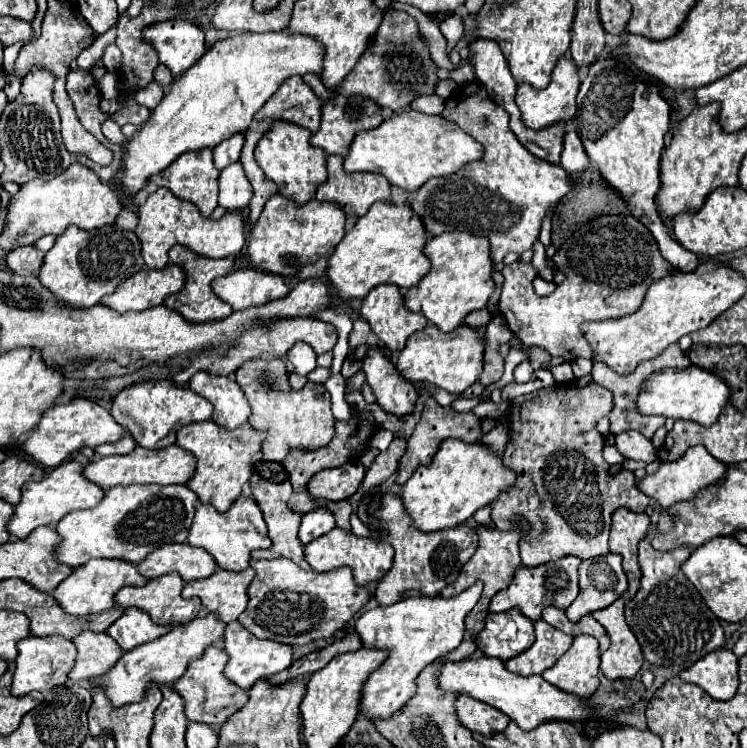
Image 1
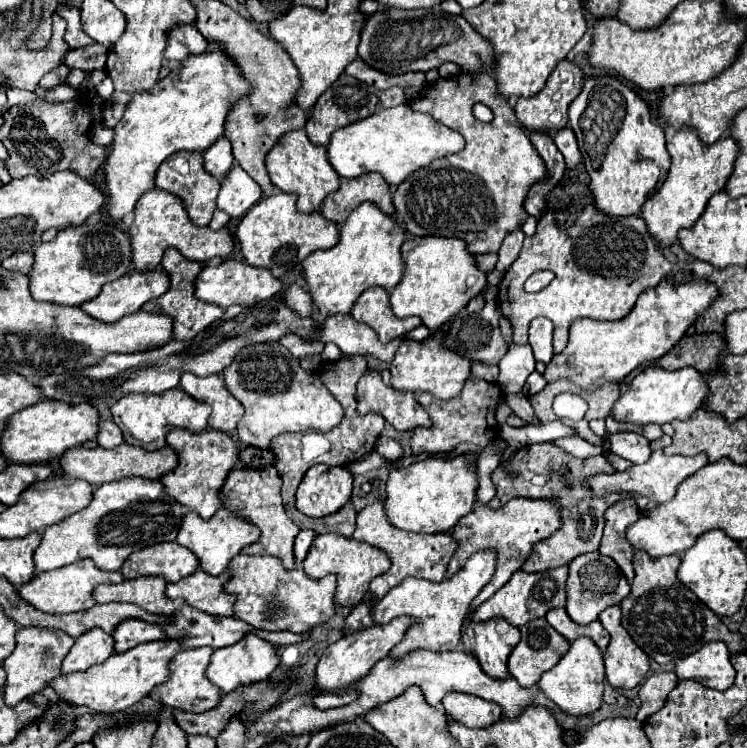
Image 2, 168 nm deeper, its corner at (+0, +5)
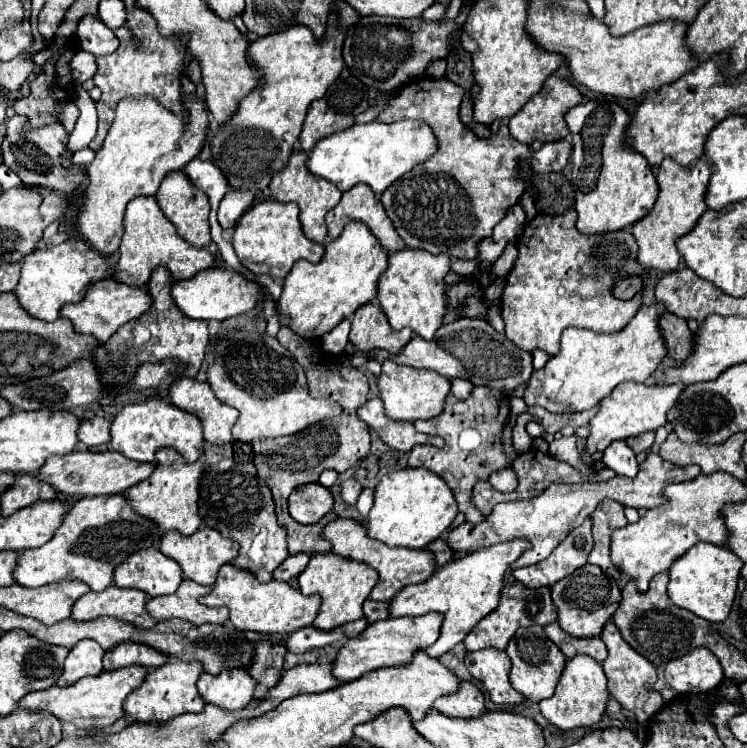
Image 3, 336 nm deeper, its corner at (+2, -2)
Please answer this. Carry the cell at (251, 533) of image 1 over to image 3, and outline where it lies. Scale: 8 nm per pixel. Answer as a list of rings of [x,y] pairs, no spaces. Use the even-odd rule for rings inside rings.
[[[201,525],[199,531],[193,533],[193,535],[189,535],[189,537],[181,535],[179,531],[167,531],[167,533],[163,535],[163,539],[161,539],[161,551],[163,551],[167,557],[175,559],[175,561],[181,565],[183,575],[185,575],[187,579],[193,579],[193,581],[197,581],[199,585],[213,585],[213,583],[217,581],[217,573],[219,573],[221,565],[231,563],[231,561],[237,557],[237,553],[239,553],[239,543],[223,537],[217,529],[211,529],[211,527]]]

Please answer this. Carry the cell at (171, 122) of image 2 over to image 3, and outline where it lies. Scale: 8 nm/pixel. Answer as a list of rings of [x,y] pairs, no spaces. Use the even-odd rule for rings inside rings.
[[[197,93],[193,95],[181,95],[181,103],[183,109],[187,111],[187,115],[177,115],[171,109],[163,107],[153,95],[143,95],[143,97],[125,97],[119,101],[117,105],[117,113],[115,113],[115,121],[103,141],[103,147],[97,151],[95,161],[87,167],[87,175],[89,175],[89,187],[85,189],[85,197],[83,197],[83,209],[79,211],[77,217],[77,229],[83,235],[85,241],[89,241],[99,253],[103,255],[111,255],[119,249],[121,237],[125,233],[123,227],[123,217],[125,217],[125,207],[131,199],[139,197],[139,195],[155,195],[163,177],[171,171],[183,169],[189,161],[193,161],[205,141],[209,139],[209,111],[207,111],[207,103],[201,101],[197,97]]]

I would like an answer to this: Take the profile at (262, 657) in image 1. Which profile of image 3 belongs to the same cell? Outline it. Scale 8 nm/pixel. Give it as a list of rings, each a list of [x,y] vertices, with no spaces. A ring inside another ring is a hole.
[[[235,667],[223,669],[219,675],[203,673],[197,687],[205,703],[213,703],[223,709],[241,709],[253,699],[257,681],[249,675],[249,669]]]

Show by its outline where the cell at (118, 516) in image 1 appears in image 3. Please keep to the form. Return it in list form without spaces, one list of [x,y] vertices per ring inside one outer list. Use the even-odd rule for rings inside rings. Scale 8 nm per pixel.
[[[115,493],[115,495],[97,495],[97,497],[83,497],[79,499],[71,511],[67,513],[67,517],[63,519],[61,527],[55,531],[53,539],[47,541],[45,545],[37,547],[37,549],[29,549],[23,551],[19,555],[17,561],[17,569],[15,569],[15,581],[23,587],[41,587],[47,583],[55,583],[61,579],[79,579],[83,583],[87,583],[93,591],[103,591],[113,583],[113,571],[119,563],[123,563],[129,555],[147,549],[147,547],[159,547],[161,543],[161,535],[165,531],[159,529],[159,525],[147,517],[141,517],[131,505],[129,499],[123,493]]]

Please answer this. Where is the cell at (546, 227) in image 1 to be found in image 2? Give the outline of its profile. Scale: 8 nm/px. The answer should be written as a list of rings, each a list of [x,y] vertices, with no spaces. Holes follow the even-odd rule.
[[[563,128],[555,134],[553,138],[557,150],[565,156],[565,166],[567,168],[575,168],[581,160],[581,152],[577,148],[577,140],[575,140],[575,134],[571,132],[571,128]]]

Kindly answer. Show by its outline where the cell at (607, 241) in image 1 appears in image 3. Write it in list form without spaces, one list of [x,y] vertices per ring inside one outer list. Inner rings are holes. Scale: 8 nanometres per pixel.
[[[569,209],[565,215],[537,215],[535,221],[523,231],[517,241],[519,257],[515,267],[509,271],[505,289],[501,295],[501,315],[505,321],[505,335],[521,349],[533,351],[543,349],[549,355],[559,353],[559,339],[563,329],[567,327],[583,327],[595,333],[615,333],[623,329],[637,309],[641,307],[645,285],[649,283],[649,273],[637,261],[637,241],[633,239],[629,229],[609,231],[609,233],[595,233],[585,235],[577,229],[577,211]],[[627,277],[641,277],[643,289],[629,301],[617,299],[613,295],[613,285]]]

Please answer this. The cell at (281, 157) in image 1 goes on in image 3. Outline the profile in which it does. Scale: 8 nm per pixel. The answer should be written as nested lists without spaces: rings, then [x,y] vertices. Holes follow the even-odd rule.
[[[293,151],[293,155],[289,157],[289,163],[273,175],[271,183],[269,183],[269,189],[271,189],[271,195],[277,199],[277,201],[295,201],[301,209],[299,213],[299,221],[303,225],[303,233],[311,239],[311,241],[319,241],[323,243],[325,237],[327,237],[327,229],[325,229],[325,213],[331,211],[339,199],[341,199],[341,191],[329,183],[327,179],[321,179],[321,177],[313,177],[311,171],[307,169],[307,153],[303,151]]]

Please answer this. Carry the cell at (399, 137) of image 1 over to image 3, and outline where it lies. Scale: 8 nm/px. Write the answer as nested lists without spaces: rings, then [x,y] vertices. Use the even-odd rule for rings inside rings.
[[[403,119],[395,123],[371,121],[365,125],[353,125],[345,131],[325,137],[317,147],[309,153],[307,169],[335,183],[341,191],[351,189],[357,183],[369,185],[375,193],[383,193],[389,185],[409,173],[415,165],[425,163],[437,151],[437,137],[433,129],[425,121]]]

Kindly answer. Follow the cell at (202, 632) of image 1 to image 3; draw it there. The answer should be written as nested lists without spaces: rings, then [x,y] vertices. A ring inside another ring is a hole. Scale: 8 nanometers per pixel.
[[[121,667],[117,671],[101,671],[99,675],[79,679],[77,683],[69,687],[49,687],[45,691],[33,691],[25,695],[21,701],[21,707],[27,709],[45,709],[53,713],[61,721],[71,721],[79,729],[105,729],[113,725],[119,717],[123,717],[123,701],[127,699],[129,693],[133,693],[141,683],[145,681],[145,675],[149,673],[147,667]]]

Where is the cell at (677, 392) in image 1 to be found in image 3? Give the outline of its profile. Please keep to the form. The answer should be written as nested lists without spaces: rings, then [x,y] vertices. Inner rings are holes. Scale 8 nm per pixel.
[[[635,381],[621,383],[601,401],[599,413],[589,423],[591,433],[587,437],[587,453],[603,451],[605,447],[609,447],[609,443],[617,441],[617,439],[635,437],[635,435],[641,435],[647,431],[657,431],[659,427],[665,427],[669,423],[667,413],[669,413],[669,409],[675,407],[683,389],[685,389],[683,383],[673,383],[673,385],[667,385],[667,383],[665,385],[645,385],[645,383],[635,383]]]

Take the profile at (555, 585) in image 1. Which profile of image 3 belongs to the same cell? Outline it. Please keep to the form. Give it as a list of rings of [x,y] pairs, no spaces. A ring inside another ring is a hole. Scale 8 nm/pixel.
[[[507,581],[501,589],[501,597],[499,597],[499,605],[497,609],[493,609],[489,615],[485,615],[477,627],[473,627],[469,631],[469,635],[465,637],[465,649],[467,651],[477,651],[477,649],[485,649],[485,647],[497,647],[497,649],[505,649],[509,639],[513,637],[513,633],[519,627],[527,627],[527,625],[547,625],[557,621],[557,607],[553,605],[551,599],[551,589],[549,587],[541,587],[541,589],[529,589],[517,581]]]

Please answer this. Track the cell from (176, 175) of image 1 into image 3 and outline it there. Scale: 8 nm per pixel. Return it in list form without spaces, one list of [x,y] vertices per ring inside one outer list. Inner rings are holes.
[[[173,171],[169,173],[157,195],[155,195],[157,203],[161,205],[163,213],[173,221],[173,225],[177,227],[177,233],[189,241],[191,245],[195,247],[207,247],[209,241],[211,241],[211,235],[209,235],[209,211],[211,211],[211,205],[209,205],[209,197],[205,195],[205,191],[201,191],[199,187],[195,187],[189,177],[185,175],[185,171]]]

